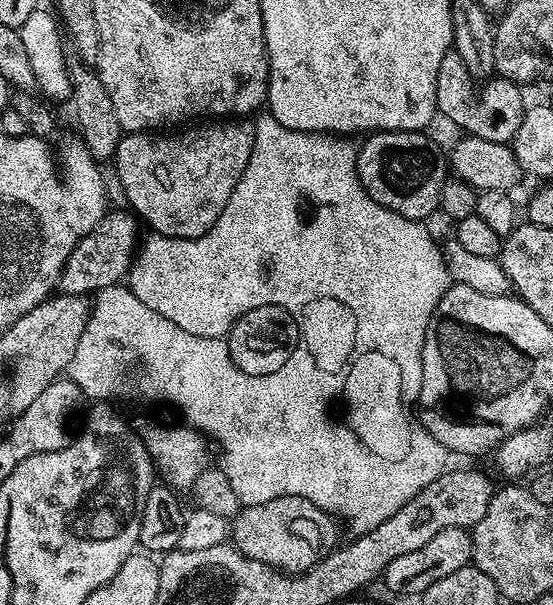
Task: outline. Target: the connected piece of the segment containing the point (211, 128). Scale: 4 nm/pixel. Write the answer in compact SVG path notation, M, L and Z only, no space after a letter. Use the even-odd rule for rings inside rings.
M223 118L218 122L203 122L198 126L191 126L186 130L176 132L179 132L176 136L159 136L163 134L156 134L151 130L124 135L122 139L120 139L117 150L115 151L113 165L115 164L115 172L119 175L119 184L123 187L123 196L131 203L131 205L129 205L130 211L134 213L142 223L144 220L149 226L147 228L150 229L152 233L174 236L177 239L197 239L209 231L210 228L214 226L214 223L217 222L217 218L221 217L221 212L225 209L226 203L229 202L234 187L237 186L238 180L245 173L246 166L249 165L250 152L255 145L255 133L250 123L247 124L247 122L239 118Z

